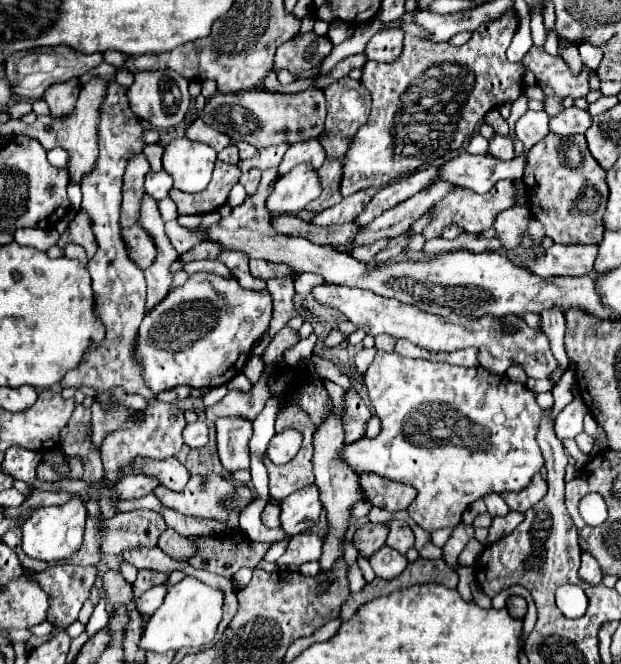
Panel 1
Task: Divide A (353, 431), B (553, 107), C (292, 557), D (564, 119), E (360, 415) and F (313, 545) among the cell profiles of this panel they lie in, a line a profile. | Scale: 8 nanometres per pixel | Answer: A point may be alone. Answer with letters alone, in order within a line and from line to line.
A E
B
C F
D

